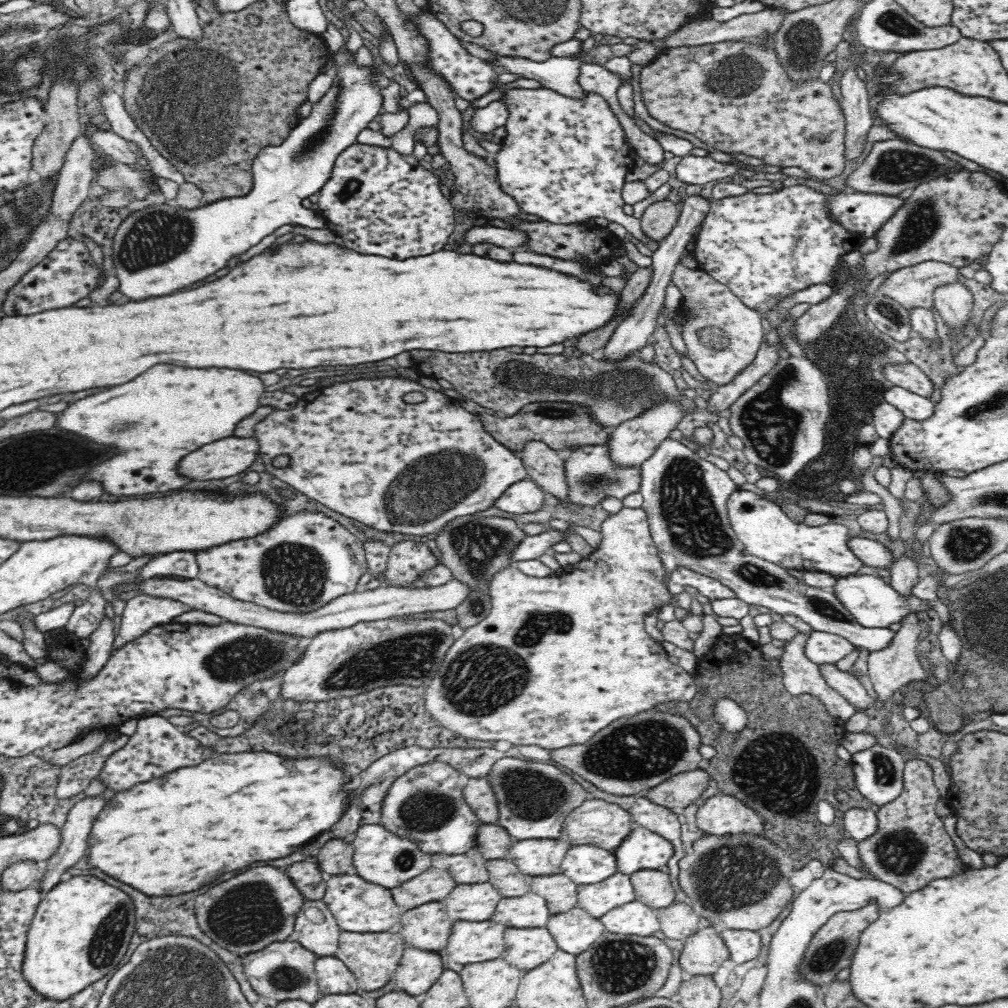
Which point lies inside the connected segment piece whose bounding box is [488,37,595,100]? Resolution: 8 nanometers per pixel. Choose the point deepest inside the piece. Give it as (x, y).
(560, 74)

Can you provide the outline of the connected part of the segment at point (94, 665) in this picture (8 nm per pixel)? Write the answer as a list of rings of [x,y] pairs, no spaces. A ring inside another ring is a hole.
[[[106,617],[102,620],[99,628],[88,638],[90,646],[86,651],[86,662],[79,672],[81,680],[94,678],[102,668],[104,668],[113,650],[114,642],[114,622]]]

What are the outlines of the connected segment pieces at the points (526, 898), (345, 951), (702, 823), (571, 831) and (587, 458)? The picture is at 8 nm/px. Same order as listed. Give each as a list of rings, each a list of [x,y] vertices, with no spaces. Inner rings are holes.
[[[532,891],[498,902],[491,920],[507,928],[544,928],[550,918],[546,900]]]
[[[341,931],[342,938],[339,938],[340,946],[337,946],[338,952],[334,956],[340,958],[350,971],[354,974],[358,987],[363,990],[379,990],[390,982],[394,970],[400,964],[402,952],[407,946],[404,938],[400,936],[400,932],[348,932]]]
[[[712,795],[698,808],[695,821],[700,830],[712,836],[764,834],[764,818],[730,795]]]
[[[589,798],[585,800],[578,808],[570,811],[564,824],[562,824],[562,835],[571,845],[598,845],[609,851],[614,851],[622,840],[630,834],[630,830],[637,825],[632,820],[632,815],[618,806],[618,804],[608,803],[602,799]]]
[[[590,445],[572,447],[569,452],[562,452],[564,456],[564,472],[569,487],[569,498],[566,502],[575,505],[588,505],[594,507],[604,498],[616,498],[623,501],[626,496],[639,492],[641,485],[640,466],[621,468],[615,466],[610,460],[607,445]]]

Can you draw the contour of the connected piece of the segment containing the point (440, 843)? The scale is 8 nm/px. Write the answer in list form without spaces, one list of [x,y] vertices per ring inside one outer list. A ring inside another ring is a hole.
[[[444,762],[418,766],[400,778],[394,778],[394,784],[382,802],[382,825],[390,832],[415,842],[422,852],[429,855],[468,852],[477,846],[481,822],[465,801],[458,780],[460,774]]]

